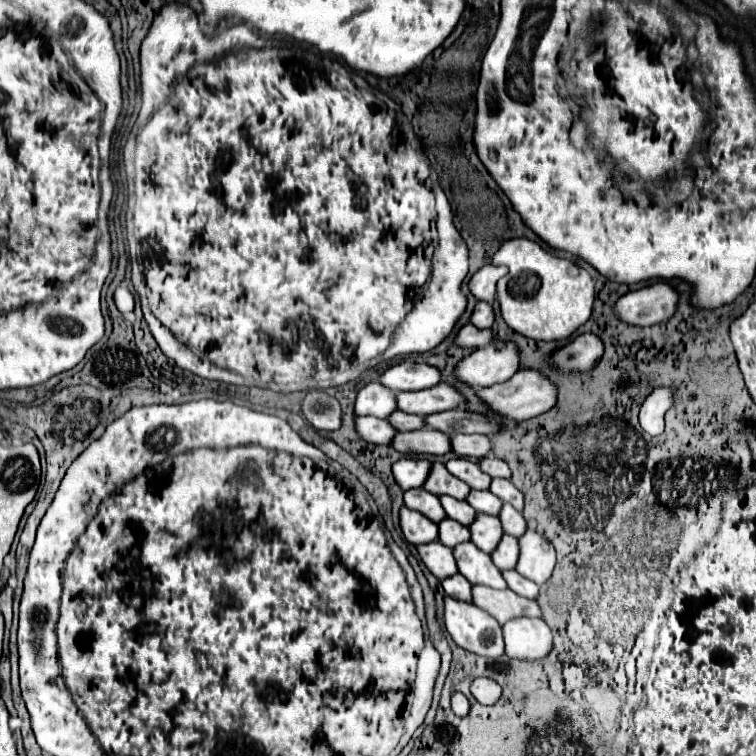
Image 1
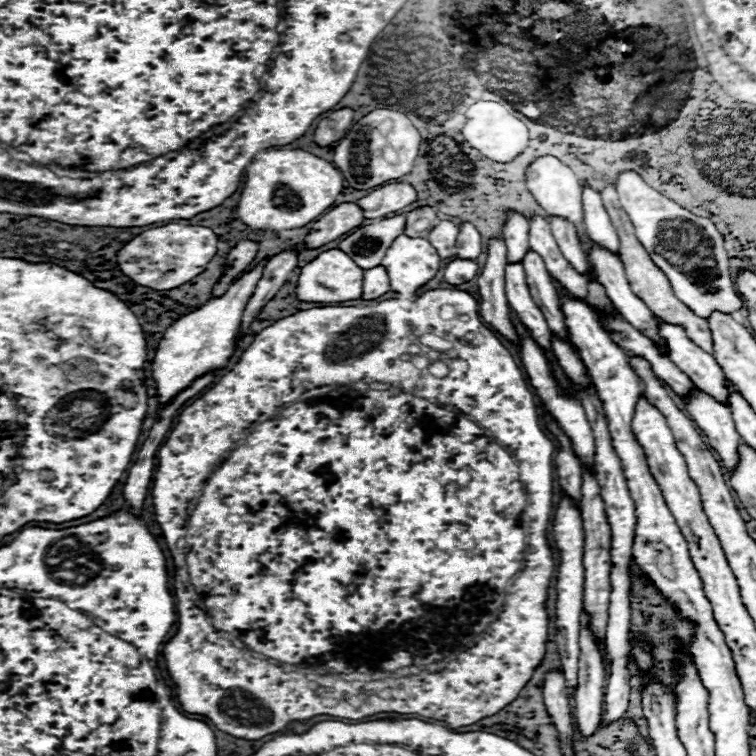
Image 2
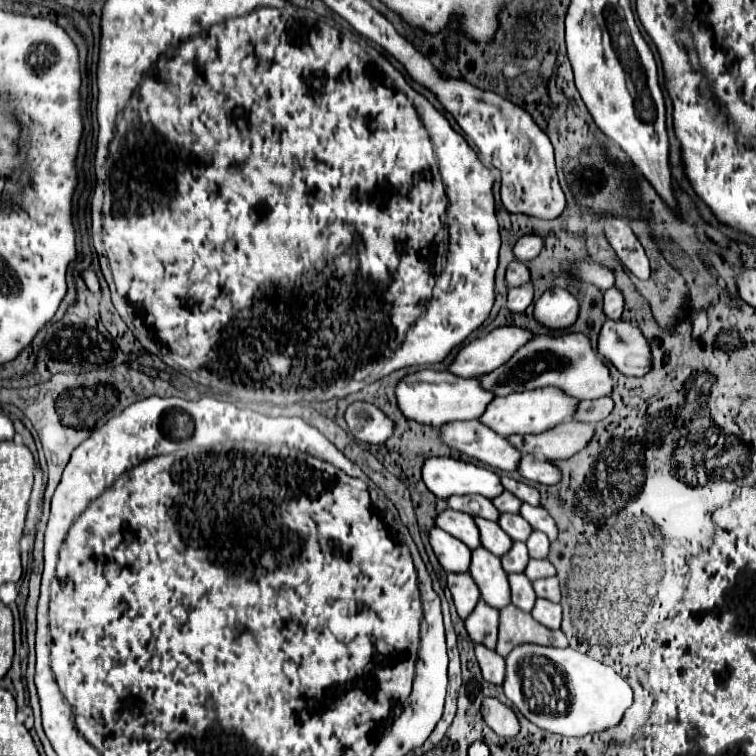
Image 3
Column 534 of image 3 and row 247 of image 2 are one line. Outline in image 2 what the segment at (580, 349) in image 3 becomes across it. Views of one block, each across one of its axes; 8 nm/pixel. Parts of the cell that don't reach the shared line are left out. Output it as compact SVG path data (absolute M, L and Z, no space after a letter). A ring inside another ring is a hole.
M404 214L384 218L376 224L358 228L352 236L342 240L338 248L342 252L346 252L362 270L380 266L380 262L382 262L386 250L390 248L390 244L394 242L394 238L404 234L404 224L406 224Z

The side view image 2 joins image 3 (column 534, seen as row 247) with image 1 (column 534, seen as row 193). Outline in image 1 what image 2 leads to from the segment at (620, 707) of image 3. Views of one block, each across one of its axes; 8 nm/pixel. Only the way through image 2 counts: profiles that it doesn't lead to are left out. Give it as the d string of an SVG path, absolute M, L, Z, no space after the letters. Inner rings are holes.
M512 618L504 626L506 654L518 660L536 660L550 652L552 634L540 618Z

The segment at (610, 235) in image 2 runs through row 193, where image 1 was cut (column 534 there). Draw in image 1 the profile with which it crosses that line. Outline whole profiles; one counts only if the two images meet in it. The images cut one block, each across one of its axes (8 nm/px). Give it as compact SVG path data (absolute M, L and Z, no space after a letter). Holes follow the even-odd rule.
M504 570L502 572L506 584L510 590L514 590L516 594L524 596L524 598L536 598L538 596L538 584L534 584L532 580L524 578L522 574L518 574L516 570Z

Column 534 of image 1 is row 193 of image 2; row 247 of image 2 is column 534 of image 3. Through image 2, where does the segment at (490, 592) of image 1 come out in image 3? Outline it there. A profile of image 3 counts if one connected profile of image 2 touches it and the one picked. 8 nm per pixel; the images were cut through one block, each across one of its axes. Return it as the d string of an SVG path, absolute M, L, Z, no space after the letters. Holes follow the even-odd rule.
M504 606L500 610L500 632L498 632L498 644L496 652L500 656L508 656L508 652L524 642L534 642L542 646L568 646L568 640L562 630L546 630L540 622L534 622L534 618L528 612L518 610L516 606Z

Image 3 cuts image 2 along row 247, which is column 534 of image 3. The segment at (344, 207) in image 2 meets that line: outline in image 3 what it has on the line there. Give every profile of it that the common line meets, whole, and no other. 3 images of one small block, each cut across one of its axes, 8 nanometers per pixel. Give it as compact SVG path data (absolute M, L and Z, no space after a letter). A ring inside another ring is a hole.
M560 288L548 290L534 304L534 320L552 332L562 332L576 322L578 300Z

